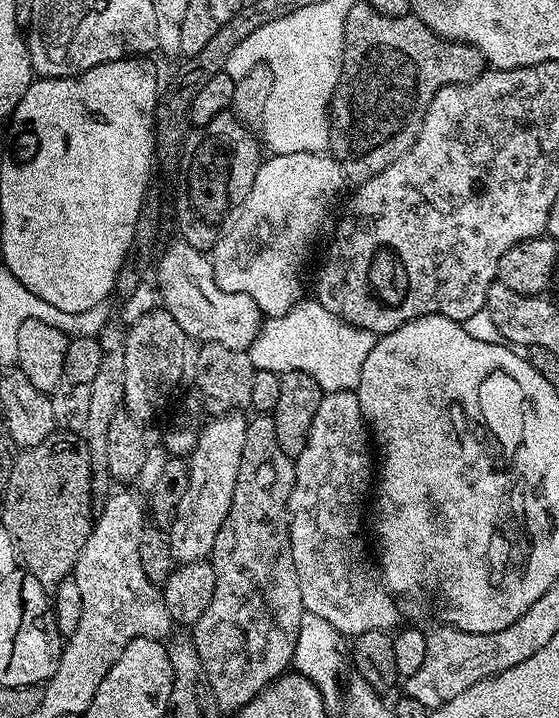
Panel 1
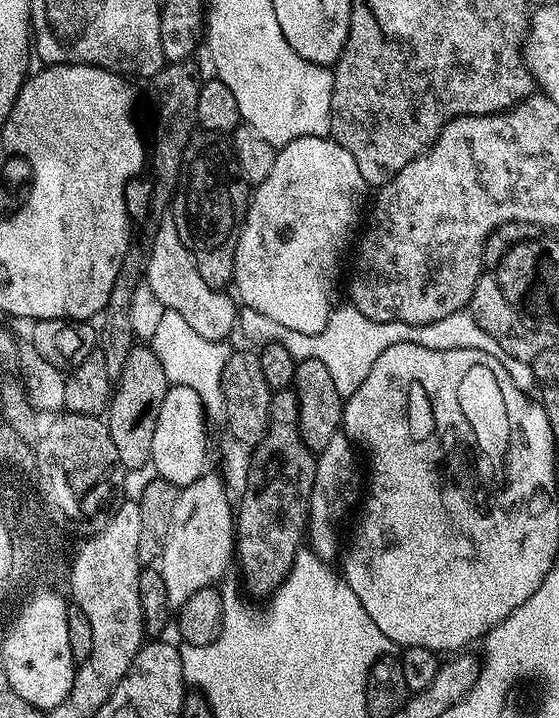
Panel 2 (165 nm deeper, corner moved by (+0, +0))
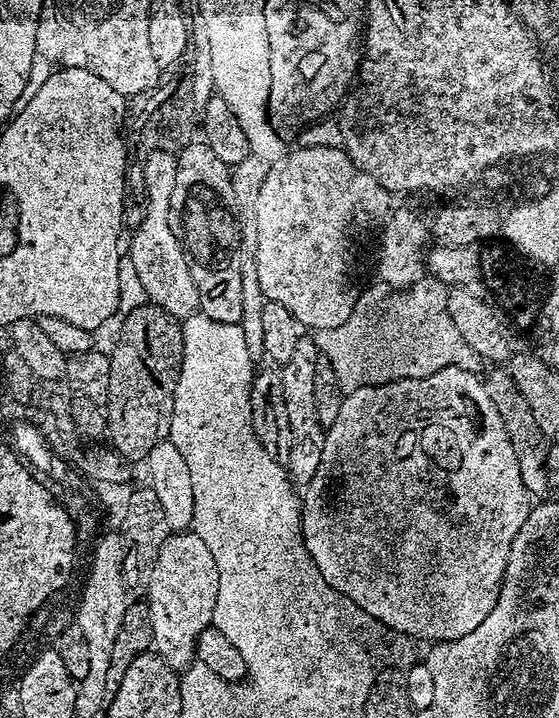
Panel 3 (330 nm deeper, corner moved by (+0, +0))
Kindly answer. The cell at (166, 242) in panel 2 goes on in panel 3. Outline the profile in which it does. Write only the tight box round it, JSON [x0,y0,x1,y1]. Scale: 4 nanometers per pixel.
[126,150,200,315]

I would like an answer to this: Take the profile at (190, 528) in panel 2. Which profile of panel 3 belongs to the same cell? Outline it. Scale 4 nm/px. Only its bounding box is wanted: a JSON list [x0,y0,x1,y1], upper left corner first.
[146,530,218,670]

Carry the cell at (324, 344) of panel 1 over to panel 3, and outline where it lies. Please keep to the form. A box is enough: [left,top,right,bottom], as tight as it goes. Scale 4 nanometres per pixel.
[314,288,470,389]

